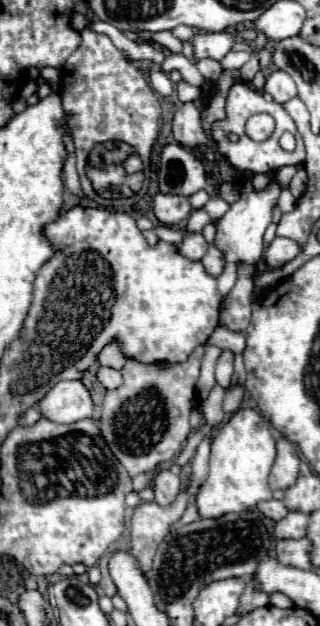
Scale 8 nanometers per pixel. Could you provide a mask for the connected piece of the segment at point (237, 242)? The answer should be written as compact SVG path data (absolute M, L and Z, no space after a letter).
M271 171L269 173L269 185L265 189L253 189L249 195L241 195L233 205L231 209L221 217L219 225L217 225L217 237L215 237L215 245L225 251L225 271L219 275L219 293L221 297L225 299L233 285L235 285L235 279L237 279L237 261L243 261L243 263L257 263L263 255L263 233L267 229L267 225L273 221L273 209L277 207L277 201L279 201L279 195L281 191L285 189L277 179L277 171Z

